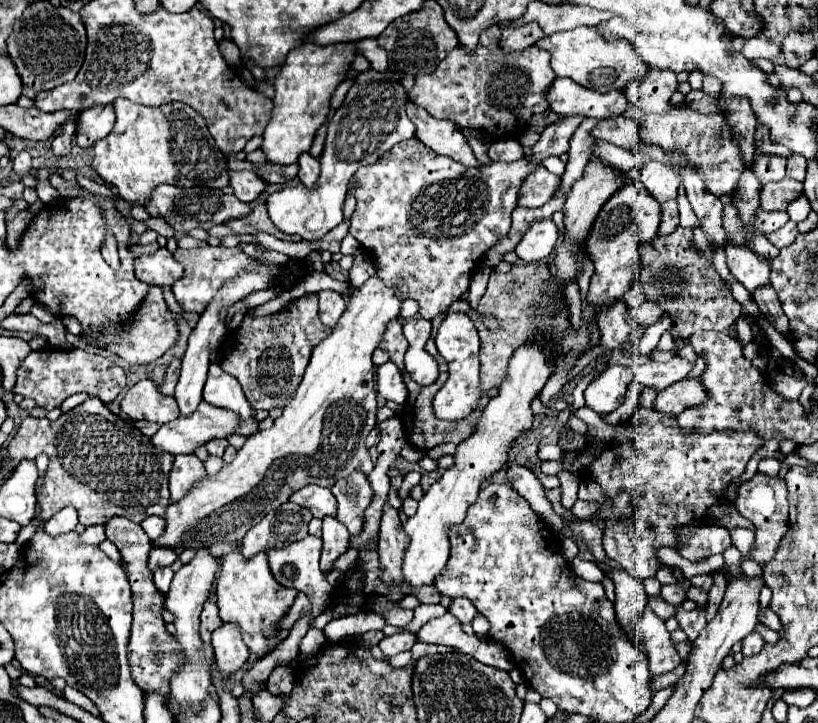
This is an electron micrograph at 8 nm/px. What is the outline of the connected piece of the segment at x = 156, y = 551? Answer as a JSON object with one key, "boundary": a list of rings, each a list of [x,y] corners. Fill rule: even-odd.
{"boundary":[[[153,548],[149,554],[149,570],[157,570],[161,566],[171,566],[179,554],[171,548]]]}

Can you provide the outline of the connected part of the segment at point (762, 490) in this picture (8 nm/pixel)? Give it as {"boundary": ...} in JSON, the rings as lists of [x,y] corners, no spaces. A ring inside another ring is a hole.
{"boundary":[[[757,472],[751,482],[743,484],[739,488],[739,496],[735,500],[735,506],[755,526],[755,542],[753,542],[753,548],[747,558],[751,558],[759,564],[767,564],[775,556],[781,540],[785,538],[785,534],[789,530],[789,504],[787,504],[785,482],[779,478],[763,476]]]}

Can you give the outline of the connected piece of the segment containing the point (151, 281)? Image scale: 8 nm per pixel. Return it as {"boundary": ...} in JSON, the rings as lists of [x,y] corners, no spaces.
{"boundary":[[[159,248],[155,254],[143,254],[135,260],[135,274],[149,286],[173,286],[183,276],[183,266],[167,248]]]}

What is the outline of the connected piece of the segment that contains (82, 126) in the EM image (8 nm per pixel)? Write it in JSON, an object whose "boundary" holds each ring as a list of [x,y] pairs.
{"boundary":[[[113,104],[91,106],[89,110],[83,110],[77,124],[77,144],[81,148],[89,148],[99,138],[105,138],[113,130],[113,124],[115,124]]]}

